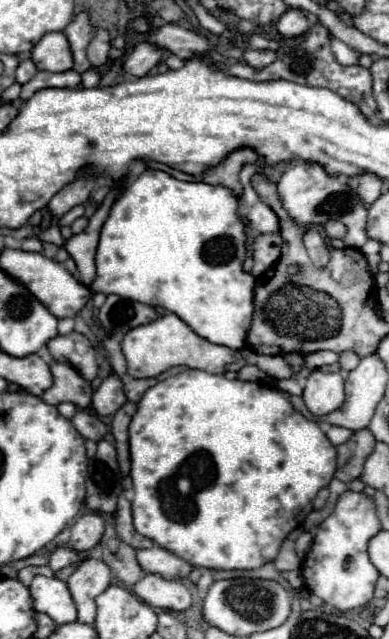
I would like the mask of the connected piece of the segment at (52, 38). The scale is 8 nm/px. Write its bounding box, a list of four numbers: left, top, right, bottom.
[32,31,74,71]

